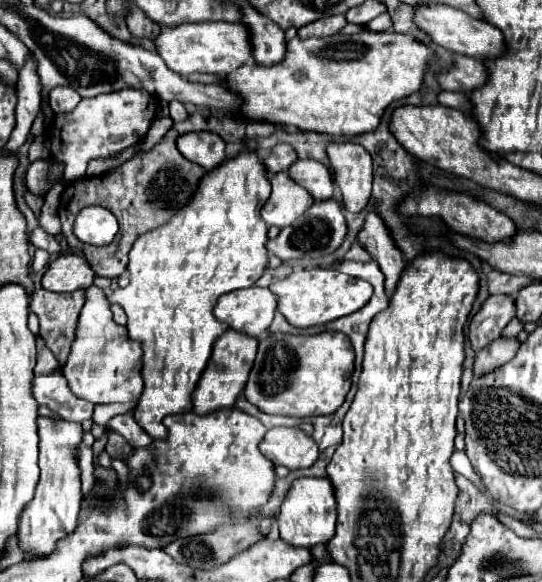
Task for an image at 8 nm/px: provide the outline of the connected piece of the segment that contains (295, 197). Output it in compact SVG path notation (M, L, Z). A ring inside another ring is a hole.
M277 173L271 177L271 197L263 207L263 219L267 225L287 227L299 219L313 203L311 195L291 181L287 173Z

